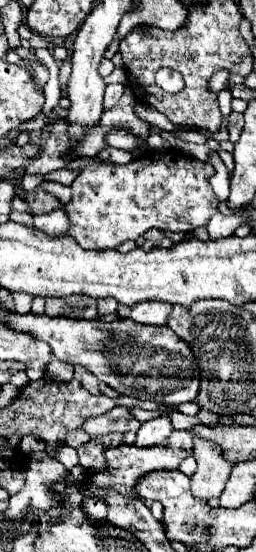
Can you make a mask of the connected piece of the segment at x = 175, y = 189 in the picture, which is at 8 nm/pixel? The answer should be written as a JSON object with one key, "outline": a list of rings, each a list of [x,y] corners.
{"outline":[[[180,150],[150,152],[146,156],[136,156],[128,164],[90,162],[72,182],[72,200],[66,206],[70,218],[70,236],[86,250],[108,250],[118,248],[124,240],[136,240],[150,228],[164,232],[192,232],[198,226],[206,226],[208,220],[218,212],[218,200],[210,186],[212,176],[212,164],[192,158]]]}

